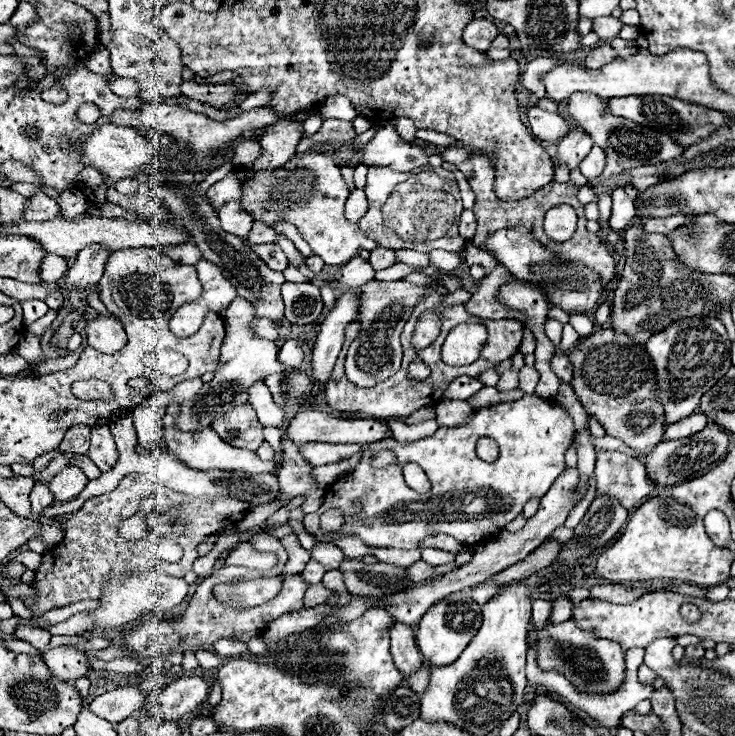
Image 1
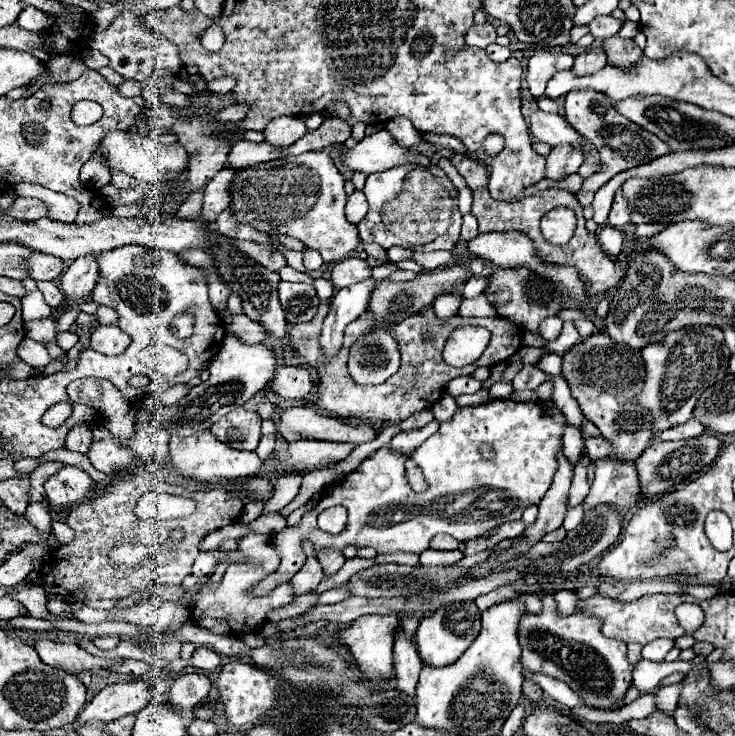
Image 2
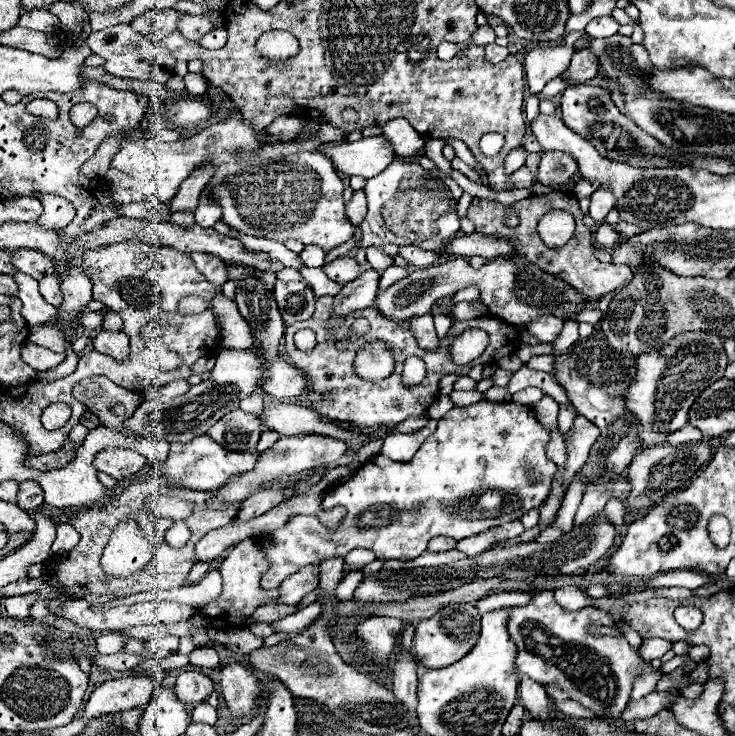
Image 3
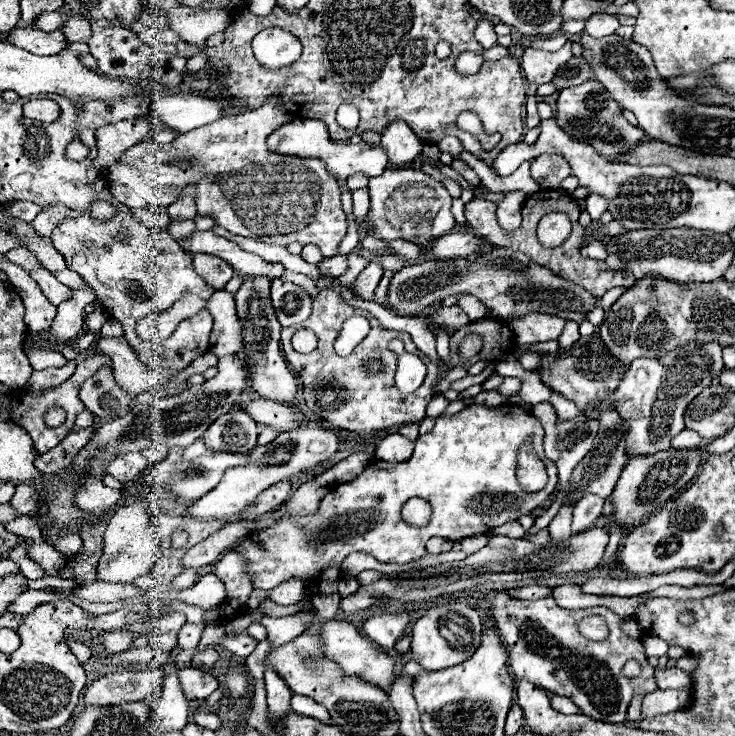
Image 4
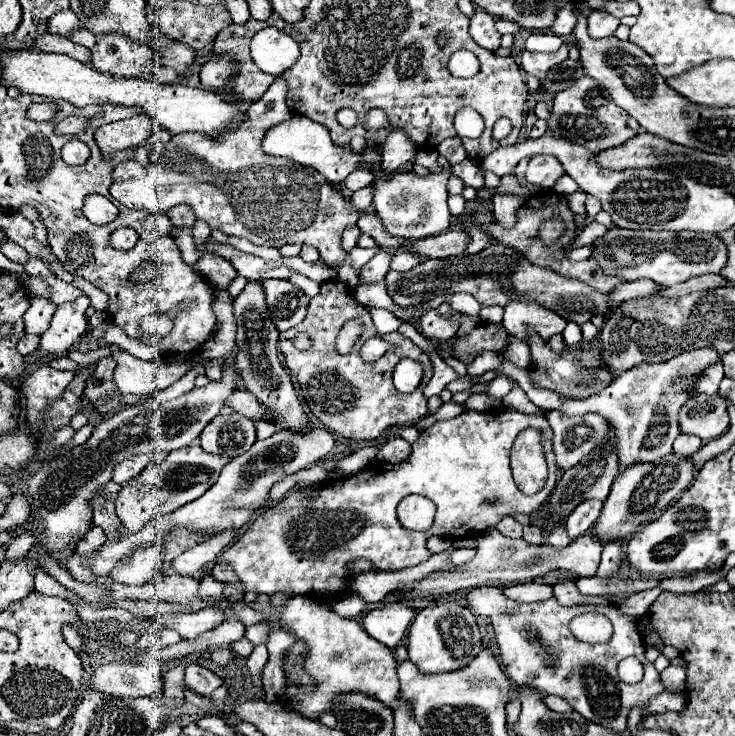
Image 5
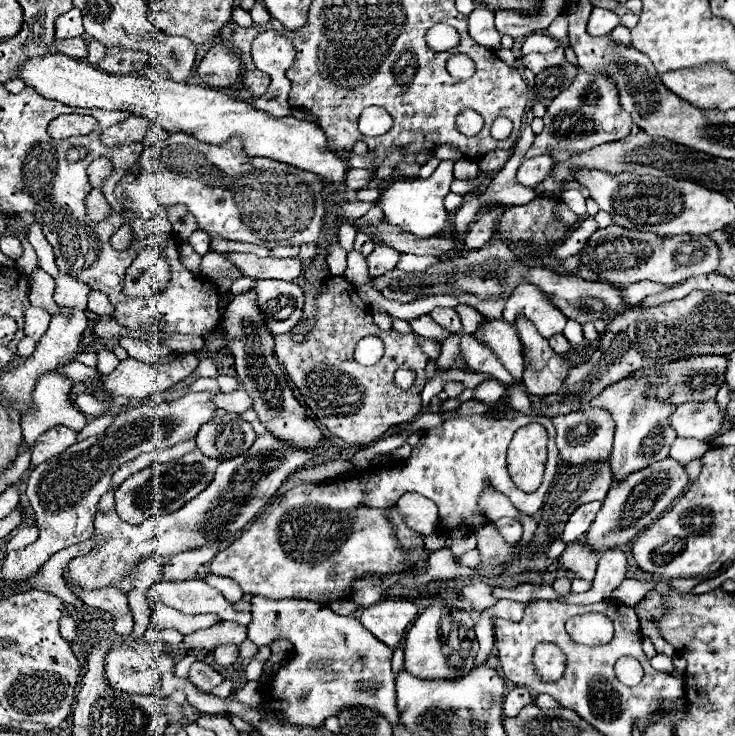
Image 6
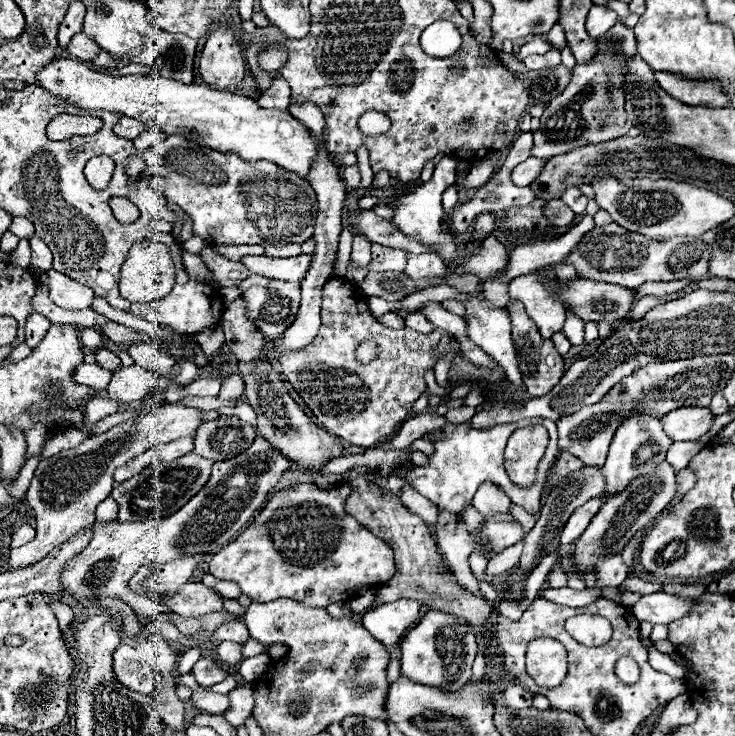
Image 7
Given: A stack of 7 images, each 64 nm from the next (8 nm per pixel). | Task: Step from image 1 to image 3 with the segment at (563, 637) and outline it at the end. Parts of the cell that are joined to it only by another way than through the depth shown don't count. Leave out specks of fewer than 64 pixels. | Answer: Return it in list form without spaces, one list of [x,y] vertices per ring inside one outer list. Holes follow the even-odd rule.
[[[540,592],[534,596],[534,600],[528,606],[516,606],[510,612],[510,624],[508,632],[512,640],[518,646],[518,658],[516,658],[516,670],[518,674],[526,674],[532,680],[540,684],[558,684],[564,688],[572,700],[580,702],[582,706],[590,708],[596,714],[602,716],[612,716],[616,718],[628,704],[630,692],[632,692],[632,682],[640,672],[642,666],[642,656],[630,648],[624,636],[592,636],[588,632],[590,624],[604,624],[612,626],[612,618],[604,612],[596,612],[596,608],[582,608],[576,612],[564,612],[556,600],[554,592]]]

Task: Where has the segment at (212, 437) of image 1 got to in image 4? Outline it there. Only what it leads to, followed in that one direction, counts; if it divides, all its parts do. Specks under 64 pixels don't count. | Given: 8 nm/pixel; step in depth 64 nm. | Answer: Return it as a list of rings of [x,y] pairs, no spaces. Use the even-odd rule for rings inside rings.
[[[196,440],[194,444],[182,448],[182,446],[174,446],[166,460],[158,462],[150,474],[146,476],[148,484],[156,484],[160,486],[160,482],[172,486],[172,488],[164,488],[164,492],[172,492],[176,496],[182,496],[182,500],[198,500],[204,494],[208,494],[224,476],[226,470],[236,468],[236,466],[246,466],[248,464],[248,456],[246,454],[230,454],[230,452],[218,452],[210,446],[204,444],[204,440]]]

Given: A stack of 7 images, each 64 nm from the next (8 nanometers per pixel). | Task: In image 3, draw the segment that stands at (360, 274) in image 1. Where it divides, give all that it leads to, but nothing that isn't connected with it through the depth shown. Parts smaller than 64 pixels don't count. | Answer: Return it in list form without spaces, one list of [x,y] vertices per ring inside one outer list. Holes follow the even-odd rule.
[[[344,256],[344,258],[336,260],[336,282],[338,284],[348,284],[348,282],[356,280],[360,274],[362,274],[362,270],[354,258]]]

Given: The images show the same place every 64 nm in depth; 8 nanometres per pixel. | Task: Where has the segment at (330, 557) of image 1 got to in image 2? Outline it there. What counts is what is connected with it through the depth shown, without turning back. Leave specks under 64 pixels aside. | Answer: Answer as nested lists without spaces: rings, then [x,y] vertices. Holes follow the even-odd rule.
[[[332,548],[318,550],[318,552],[316,552],[316,558],[318,558],[318,562],[322,564],[326,576],[338,572],[338,570],[342,568],[342,564],[346,562],[346,558],[342,556],[342,552],[340,552],[340,550],[332,550]]]

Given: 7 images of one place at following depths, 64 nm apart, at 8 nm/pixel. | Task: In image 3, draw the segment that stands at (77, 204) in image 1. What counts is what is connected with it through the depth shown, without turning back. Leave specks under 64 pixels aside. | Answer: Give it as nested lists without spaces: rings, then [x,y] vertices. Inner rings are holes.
[[[36,192],[34,198],[38,198],[44,204],[44,226],[50,228],[64,228],[68,226],[74,216],[76,216],[76,208],[72,202],[68,202],[62,196],[56,194],[40,194]]]

